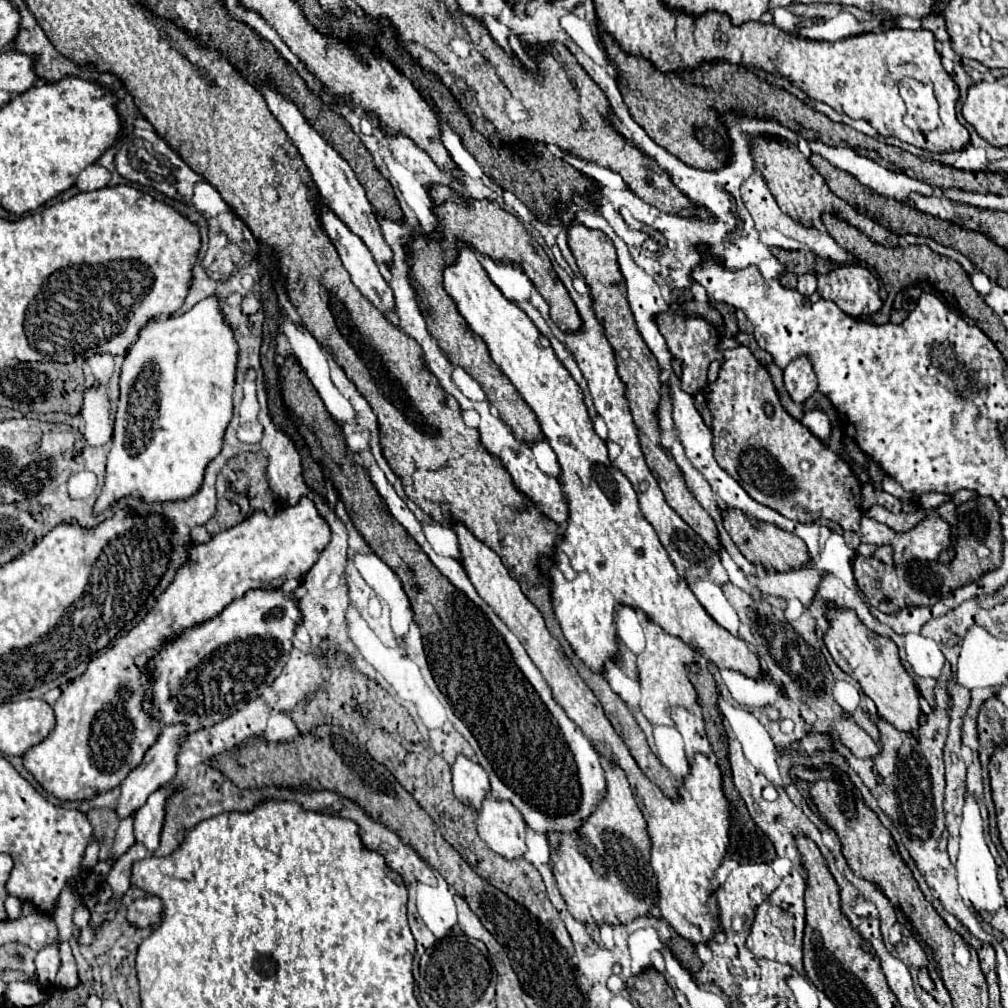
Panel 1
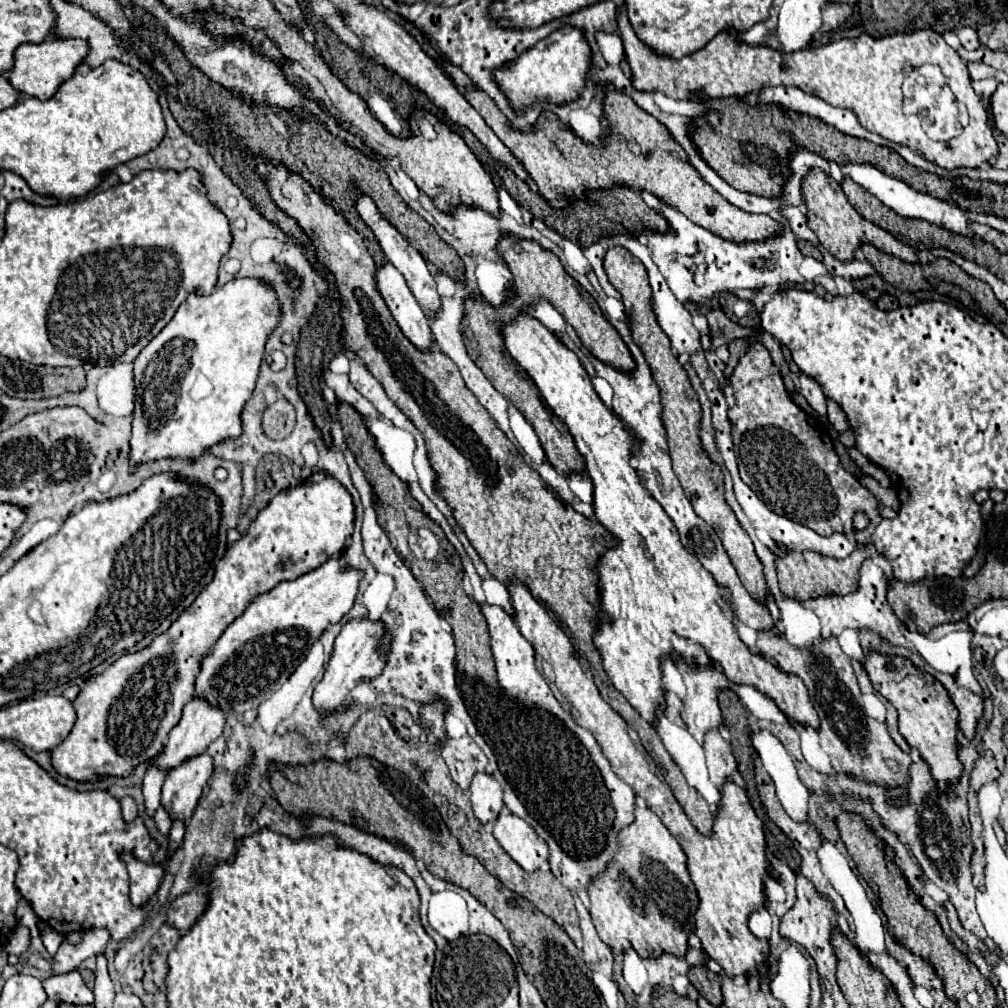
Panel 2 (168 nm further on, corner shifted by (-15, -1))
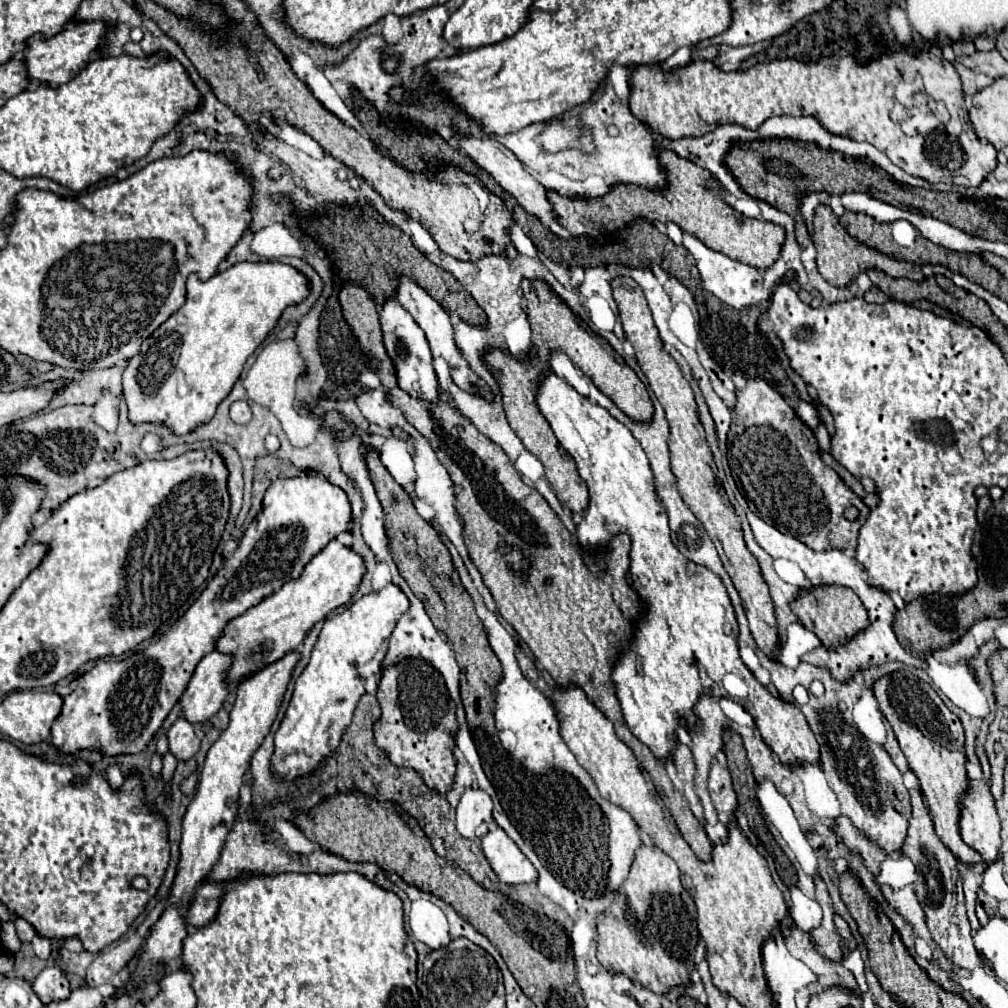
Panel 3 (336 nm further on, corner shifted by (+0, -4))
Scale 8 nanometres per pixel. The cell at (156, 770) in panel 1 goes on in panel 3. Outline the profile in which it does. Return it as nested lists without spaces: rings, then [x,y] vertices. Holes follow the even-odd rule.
[[[211,652],[197,664],[191,682],[181,696],[181,718],[197,726],[219,712],[227,696],[225,670],[229,670],[229,662],[229,656]]]

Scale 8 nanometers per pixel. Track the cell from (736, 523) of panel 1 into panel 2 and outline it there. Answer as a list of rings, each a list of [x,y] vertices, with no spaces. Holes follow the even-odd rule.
[[[858,545],[858,549],[842,561],[818,555],[818,553],[796,553],[796,551],[786,551],[776,559],[776,569],[778,569],[778,581],[780,589],[786,597],[796,599],[796,601],[808,601],[812,597],[820,595],[848,595],[854,593],[858,587],[858,573],[860,565],[868,557],[876,557],[876,549],[872,545]]]

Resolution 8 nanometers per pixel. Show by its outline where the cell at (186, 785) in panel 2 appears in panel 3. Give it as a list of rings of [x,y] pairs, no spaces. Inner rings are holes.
[[[179,718],[171,730],[167,732],[169,740],[169,752],[177,758],[177,762],[187,762],[199,752],[199,738],[195,734],[195,728],[185,722],[185,718]]]

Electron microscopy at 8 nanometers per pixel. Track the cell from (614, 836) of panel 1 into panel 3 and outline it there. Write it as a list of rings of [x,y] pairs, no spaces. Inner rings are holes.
[[[641,842],[629,878],[611,906],[597,916],[597,960],[609,972],[621,972],[657,994],[677,984],[685,986],[695,968],[693,952],[699,940],[695,920],[695,904],[681,886],[675,860],[655,844]]]

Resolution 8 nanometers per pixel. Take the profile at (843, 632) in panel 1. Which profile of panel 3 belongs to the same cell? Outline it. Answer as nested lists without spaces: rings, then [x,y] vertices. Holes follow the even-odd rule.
[[[909,670],[891,672],[873,682],[873,696],[887,722],[891,724],[901,752],[905,754],[909,768],[917,774],[927,808],[931,810],[935,832],[939,840],[965,864],[979,864],[981,856],[965,846],[957,834],[957,798],[965,792],[965,750],[963,750],[963,726],[959,718],[943,704],[937,692],[913,676]]]

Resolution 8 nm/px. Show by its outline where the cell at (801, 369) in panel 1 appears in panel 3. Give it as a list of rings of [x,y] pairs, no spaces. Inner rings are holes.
[[[799,400],[797,416],[799,416],[799,418],[801,418],[801,420],[811,428],[811,430],[815,430],[817,424],[819,424],[819,414],[817,414],[815,406],[809,404],[809,402],[805,402],[805,400]]]

